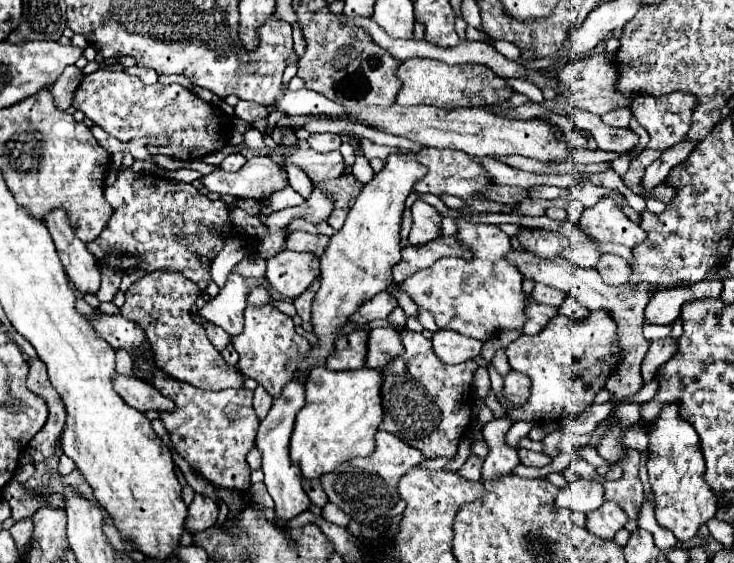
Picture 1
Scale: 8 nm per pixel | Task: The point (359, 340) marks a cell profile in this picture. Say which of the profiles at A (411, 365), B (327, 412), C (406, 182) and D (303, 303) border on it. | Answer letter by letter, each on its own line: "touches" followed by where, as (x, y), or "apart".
A: apart
B: touches (344, 369)
C: touches (333, 350)
D: apart

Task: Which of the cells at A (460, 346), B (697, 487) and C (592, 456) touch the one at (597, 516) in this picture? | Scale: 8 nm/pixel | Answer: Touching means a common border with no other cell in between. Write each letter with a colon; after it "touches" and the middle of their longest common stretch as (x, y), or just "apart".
A: apart
B: apart
C: apart

